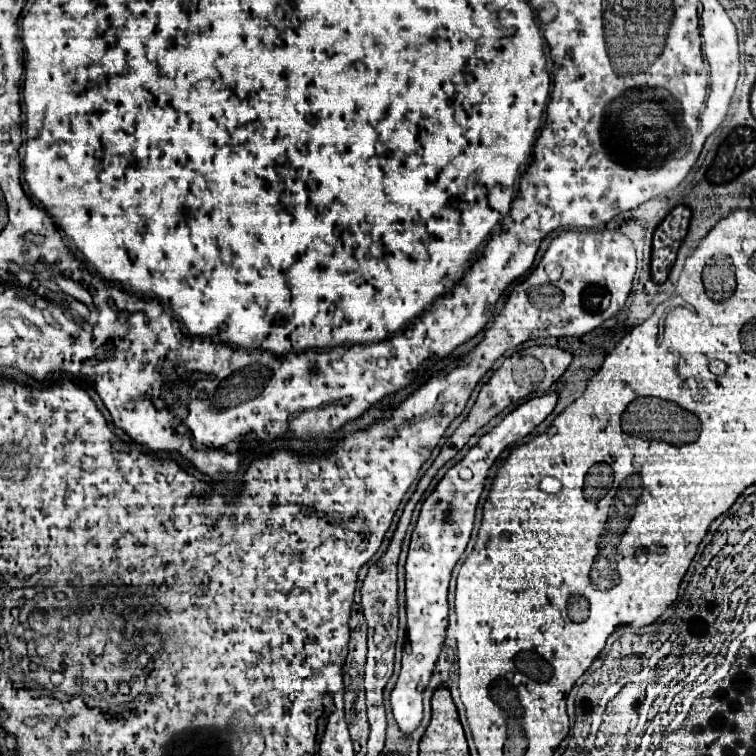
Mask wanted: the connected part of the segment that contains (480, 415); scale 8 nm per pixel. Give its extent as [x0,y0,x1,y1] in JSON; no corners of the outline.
[426,346,572,474]

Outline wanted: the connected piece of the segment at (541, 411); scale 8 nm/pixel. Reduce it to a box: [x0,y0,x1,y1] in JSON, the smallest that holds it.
[390,394,556,734]

